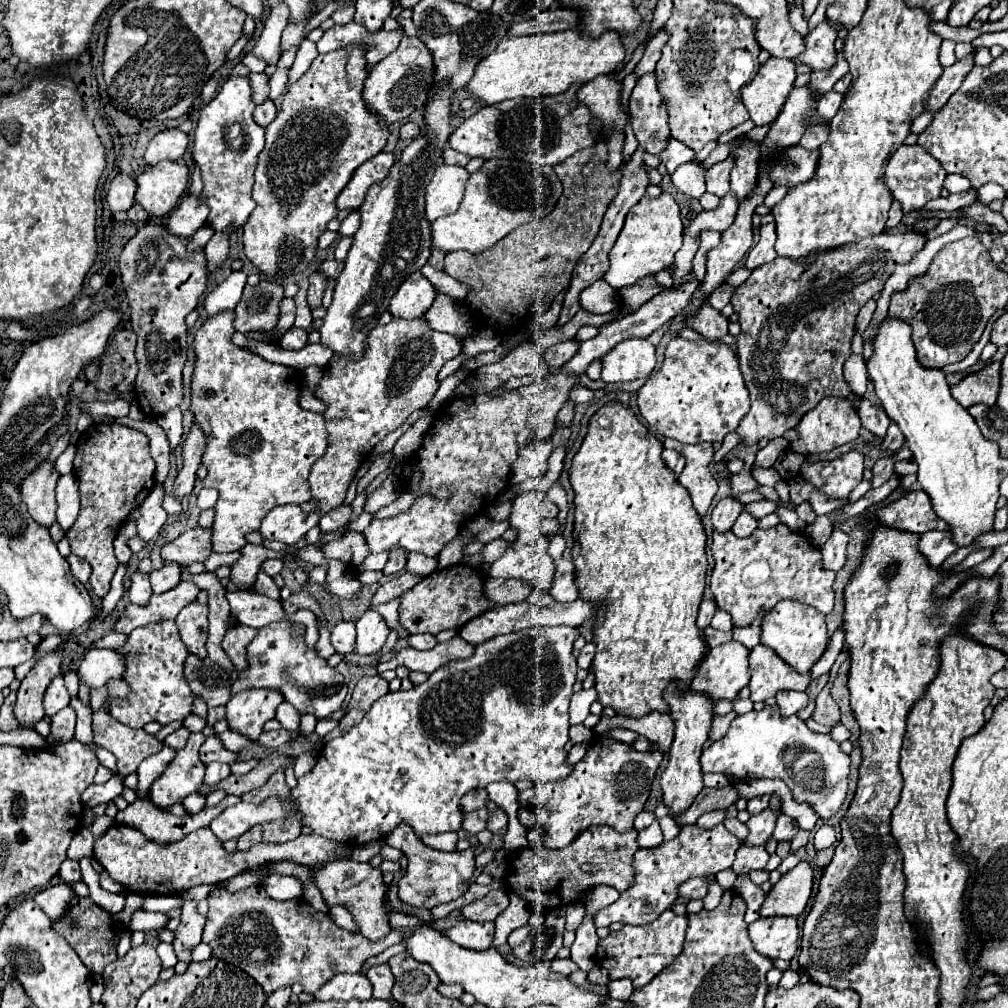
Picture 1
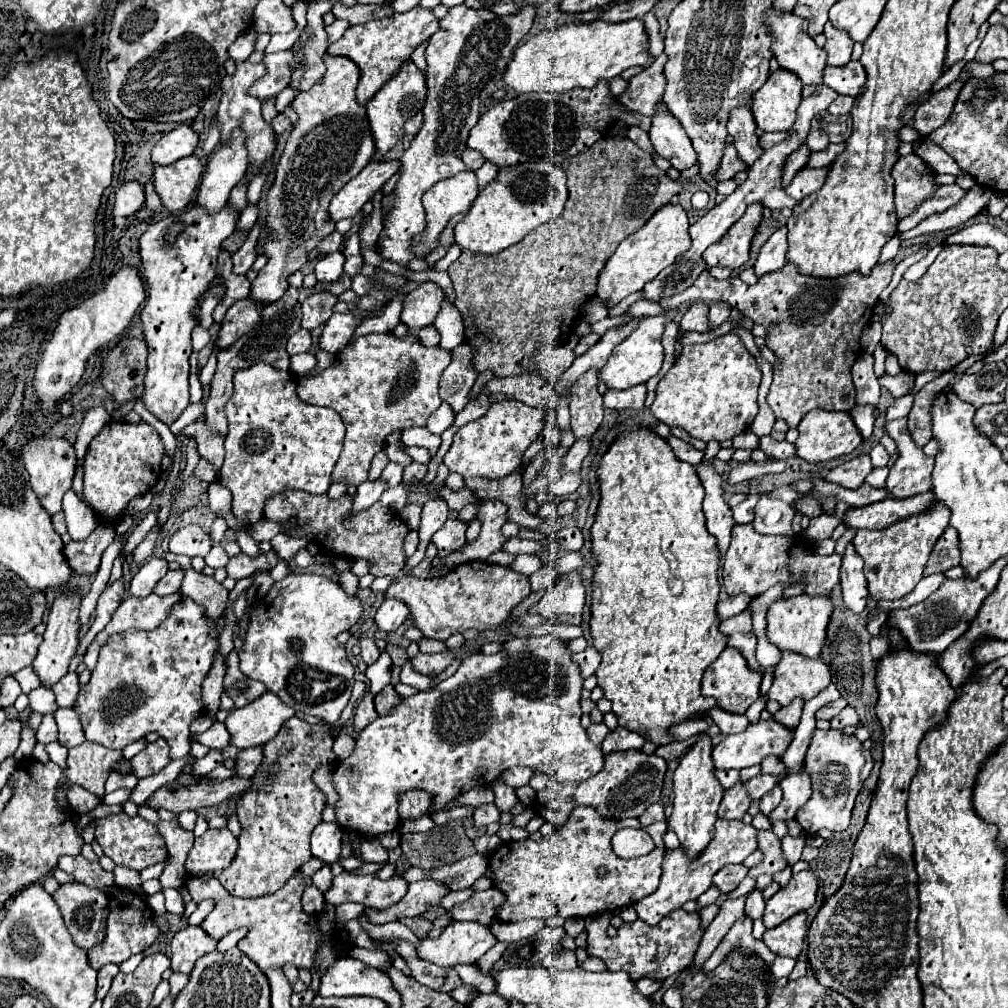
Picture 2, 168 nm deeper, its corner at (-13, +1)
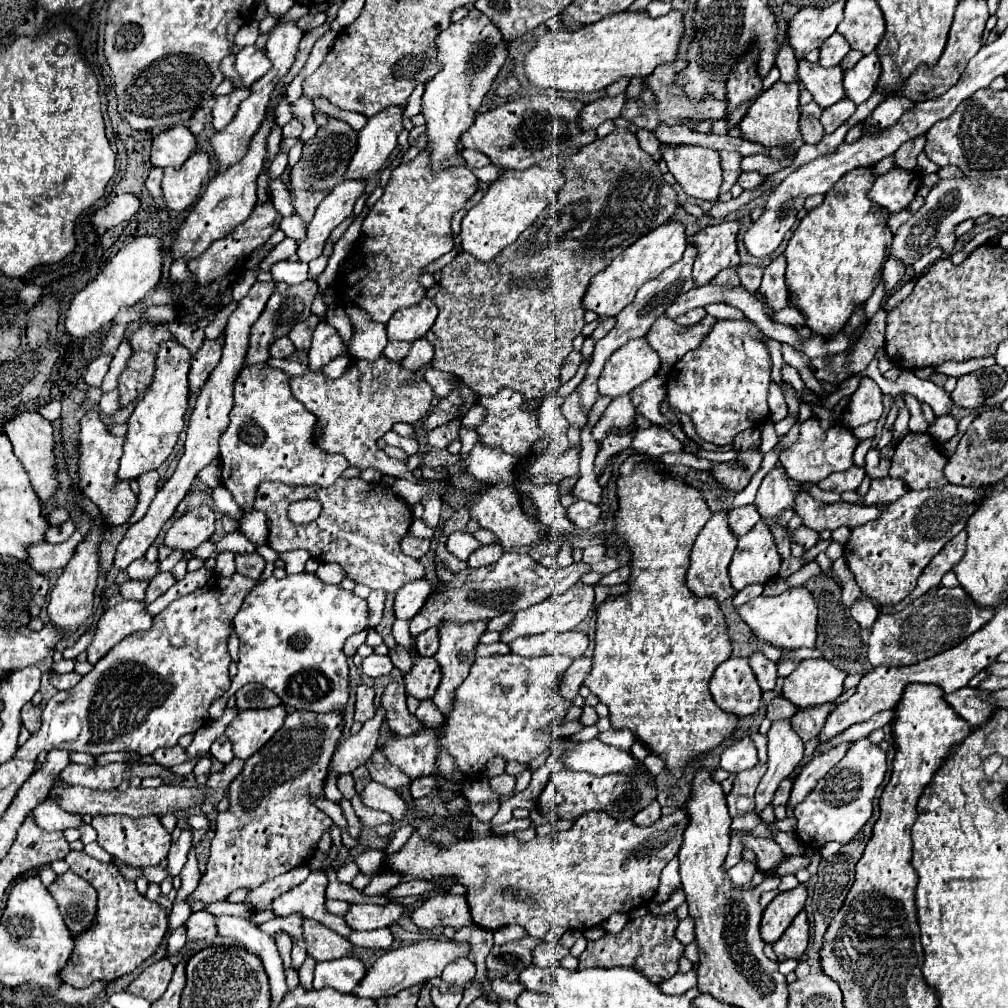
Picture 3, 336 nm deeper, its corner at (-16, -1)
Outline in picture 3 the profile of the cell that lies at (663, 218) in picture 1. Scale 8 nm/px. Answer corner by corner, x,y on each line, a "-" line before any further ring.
670,220
668,224
662,224
660,228
648,232
648,236
642,236
640,240
636,240
636,244
628,246
620,256
616,256
616,260
612,260
612,264
604,272
598,272
592,278
592,284
588,286
588,292
582,300
584,308
594,310
602,318
618,316
634,300
636,288
640,288
644,280
654,280
656,276
660,276
660,272
664,272
664,268
670,268
672,264
682,260
686,242
688,238
680,222

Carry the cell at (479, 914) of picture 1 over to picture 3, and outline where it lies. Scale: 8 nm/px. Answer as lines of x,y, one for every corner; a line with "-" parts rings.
448,892
436,894
422,902
420,908
416,908
410,914
410,920
418,928
436,928
436,926
454,926
456,930
462,926
470,926
470,910
464,896
452,896

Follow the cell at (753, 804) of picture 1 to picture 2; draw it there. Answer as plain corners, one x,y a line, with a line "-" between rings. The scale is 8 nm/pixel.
775,786
769,794
765,794
765,798
759,800
759,808
761,808
761,812
763,812
765,816
767,816
767,814
769,814
769,812
771,812
779,802
781,802
781,794
783,794
781,788

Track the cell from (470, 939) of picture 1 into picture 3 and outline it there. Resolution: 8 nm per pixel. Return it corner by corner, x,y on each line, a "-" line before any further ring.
424,940
410,946
402,946
398,950
390,950
384,956
380,956
372,968
366,970
364,980
356,986
356,992
352,994
360,998
372,998
372,1000
378,1000
382,996
392,996
404,988
410,988
414,984
422,984
424,980
440,976
448,962
456,958
466,958
468,950
470,946
466,942
456,944
454,940

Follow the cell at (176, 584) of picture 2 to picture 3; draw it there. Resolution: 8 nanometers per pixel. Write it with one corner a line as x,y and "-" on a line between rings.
160,572
158,576
154,576
150,580
150,586
146,588
146,596
144,596
144,602
154,602
158,596
162,596
172,584
174,584
174,576
170,572

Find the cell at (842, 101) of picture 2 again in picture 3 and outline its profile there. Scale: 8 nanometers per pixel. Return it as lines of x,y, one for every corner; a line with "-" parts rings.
844,98
838,104
826,108
822,112
822,116
820,116
820,122
824,126
824,132
826,134
832,134
840,124
844,124
854,114
854,110
856,110
856,104
852,100
848,100
848,98

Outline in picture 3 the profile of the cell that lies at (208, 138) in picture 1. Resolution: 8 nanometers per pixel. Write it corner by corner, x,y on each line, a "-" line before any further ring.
244,46
236,54
234,66
236,66
236,72
242,76
244,86
250,86
270,70
270,60
264,50
258,50
256,46

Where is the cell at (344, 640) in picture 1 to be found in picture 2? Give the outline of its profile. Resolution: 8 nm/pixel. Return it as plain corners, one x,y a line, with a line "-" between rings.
359,638
357,640
359,642
359,646
361,646
361,656
363,656
363,660
365,660
365,664
373,664
377,658
379,658
379,648
375,646
375,640
373,638

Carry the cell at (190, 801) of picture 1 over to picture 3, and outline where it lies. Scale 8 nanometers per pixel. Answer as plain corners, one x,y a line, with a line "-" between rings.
184,830
178,838
178,842
172,844
170,848
170,854
168,854
168,872
172,876
178,876
180,870
184,868
186,864
186,858
190,852
190,846
192,846
192,832
190,830

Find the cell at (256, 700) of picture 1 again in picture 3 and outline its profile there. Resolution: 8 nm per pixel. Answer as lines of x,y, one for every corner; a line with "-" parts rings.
282,704
268,710
240,710
226,728
226,736
234,744
234,756
240,760
254,756
284,724
284,718

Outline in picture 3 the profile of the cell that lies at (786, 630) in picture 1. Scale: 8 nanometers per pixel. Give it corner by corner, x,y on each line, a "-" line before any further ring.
790,588
780,596
758,596
736,608
740,618
750,626
752,634
780,648
814,648
818,608
806,588

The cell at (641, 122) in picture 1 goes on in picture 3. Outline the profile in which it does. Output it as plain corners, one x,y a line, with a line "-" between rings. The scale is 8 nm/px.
666,146
664,162
682,190
700,200
718,200
722,186
720,154
700,146

